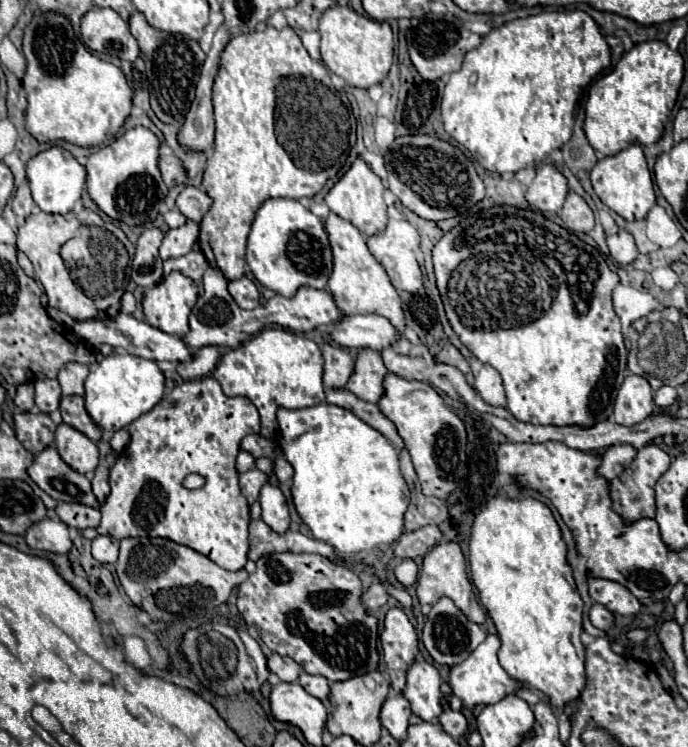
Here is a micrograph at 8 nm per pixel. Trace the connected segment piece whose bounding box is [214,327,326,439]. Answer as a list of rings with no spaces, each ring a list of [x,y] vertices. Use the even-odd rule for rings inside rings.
[[[272,327],[260,331],[254,339],[246,341],[238,349],[228,351],[220,359],[214,377],[220,381],[228,397],[232,395],[248,397],[262,417],[262,435],[268,439],[276,439],[278,437],[276,405],[282,405],[286,409],[300,409],[318,405],[326,399],[322,385],[322,367],[324,357],[314,341],[280,327]],[[262,371],[266,381],[262,379]]]

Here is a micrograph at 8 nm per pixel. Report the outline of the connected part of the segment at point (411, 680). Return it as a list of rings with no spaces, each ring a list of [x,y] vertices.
[[[418,659],[408,669],[408,683],[404,697],[412,705],[412,713],[422,721],[438,721],[440,713],[448,709],[448,701],[440,691],[440,675],[434,665],[428,665],[424,659]]]

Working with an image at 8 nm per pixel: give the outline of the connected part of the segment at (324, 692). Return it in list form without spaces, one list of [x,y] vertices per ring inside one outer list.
[[[300,673],[300,685],[314,697],[318,697],[320,701],[326,701],[328,695],[330,695],[330,685],[328,685],[328,679],[326,677],[320,677],[320,675],[308,675],[308,673]]]

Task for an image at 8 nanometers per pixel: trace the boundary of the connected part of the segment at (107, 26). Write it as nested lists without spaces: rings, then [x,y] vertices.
[[[92,7],[80,21],[80,37],[92,51],[98,53],[114,55],[126,61],[134,61],[140,55],[128,25],[112,9]]]

